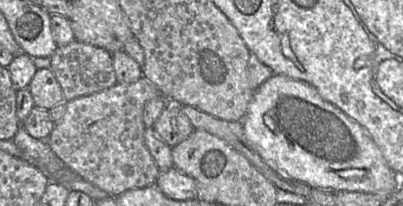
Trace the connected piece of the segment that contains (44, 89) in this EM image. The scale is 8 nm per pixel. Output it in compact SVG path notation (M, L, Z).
M51 68L38 69L28 86L34 106L50 110L65 101L62 88Z

